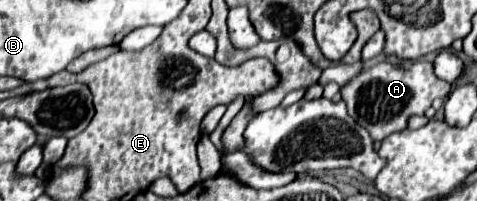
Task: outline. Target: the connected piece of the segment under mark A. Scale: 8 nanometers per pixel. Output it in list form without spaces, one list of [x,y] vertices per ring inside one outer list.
[[[404,60],[400,64],[380,62],[372,68],[362,70],[346,86],[340,88],[340,94],[348,106],[348,114],[370,132],[374,142],[382,142],[386,136],[404,130],[410,116],[422,116],[436,98],[446,98],[450,90],[452,86],[448,82],[436,78],[432,62]]]

